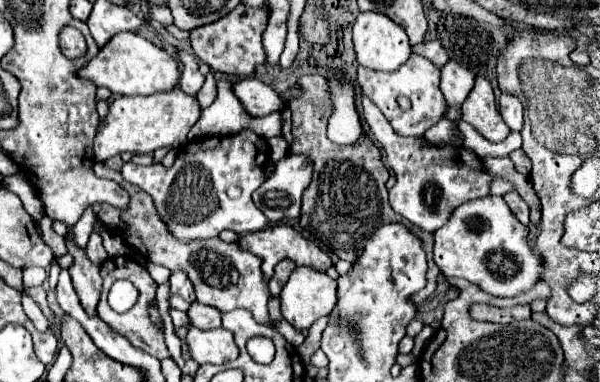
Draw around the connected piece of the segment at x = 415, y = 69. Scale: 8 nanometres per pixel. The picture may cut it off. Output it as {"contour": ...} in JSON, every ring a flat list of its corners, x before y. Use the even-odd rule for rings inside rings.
{"contour":[[412,53,410,59,396,71,384,73,384,71,370,71,366,67,358,69,358,83,362,87,362,93,370,97,370,101,384,113,384,117,390,121,390,125,396,129,396,133,404,137,424,135,428,127,432,127,436,121,442,119,446,113,446,101,440,91,440,69,426,61,424,57],[398,97,406,97,410,101,410,109,402,109,398,105]]}

